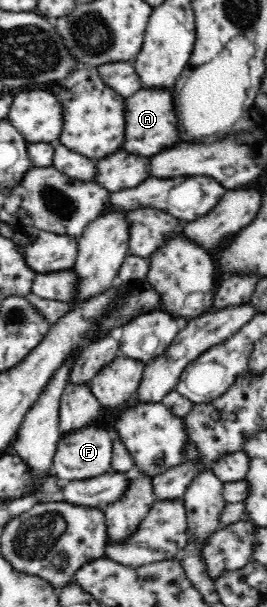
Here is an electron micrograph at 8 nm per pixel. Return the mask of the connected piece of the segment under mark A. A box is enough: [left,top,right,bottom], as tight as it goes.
[122,89,178,156]

